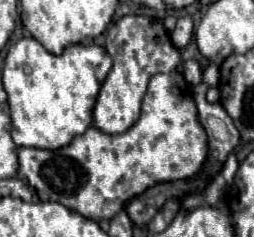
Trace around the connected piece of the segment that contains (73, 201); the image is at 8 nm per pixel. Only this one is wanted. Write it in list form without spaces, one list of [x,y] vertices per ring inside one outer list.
[[[172,71],[172,73],[158,73],[150,79],[148,91],[142,101],[142,115],[138,123],[132,125],[128,131],[118,135],[108,135],[96,127],[90,127],[84,135],[74,137],[70,145],[56,151],[20,147],[18,179],[26,181],[40,201],[56,201],[68,209],[78,211],[80,215],[92,221],[102,221],[102,219],[110,221],[116,213],[122,211],[122,207],[132,197],[144,193],[148,187],[164,181],[194,177],[202,169],[206,161],[206,153],[208,153],[208,139],[198,119],[192,87],[182,79],[180,71]]]

